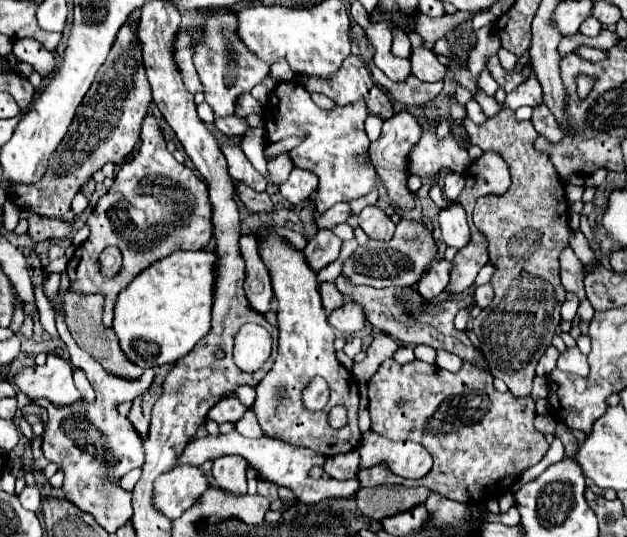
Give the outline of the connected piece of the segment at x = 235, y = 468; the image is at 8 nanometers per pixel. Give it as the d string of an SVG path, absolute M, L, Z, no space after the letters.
M218 456L214 458L212 476L216 484L232 494L246 494L246 458L242 456Z

